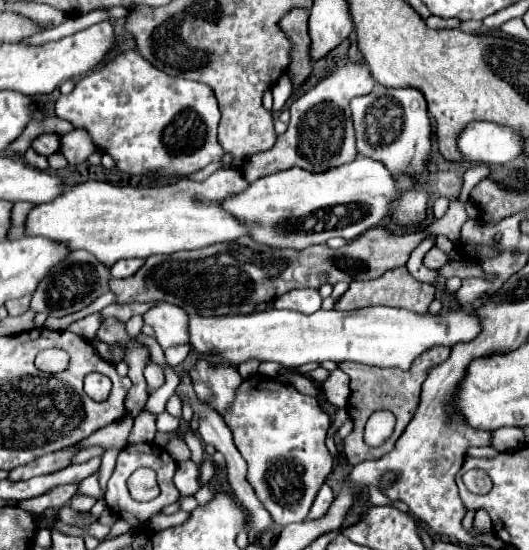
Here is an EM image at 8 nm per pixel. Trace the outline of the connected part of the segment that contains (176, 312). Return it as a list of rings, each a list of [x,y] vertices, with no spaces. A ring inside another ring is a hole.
[[[159,301],[143,315],[143,319],[147,325],[153,327],[154,335],[163,349],[189,343],[189,339],[183,339],[183,323],[185,323],[185,333],[187,333],[189,317],[181,307],[169,305],[167,301]]]

